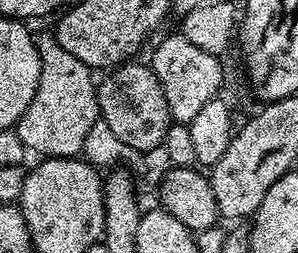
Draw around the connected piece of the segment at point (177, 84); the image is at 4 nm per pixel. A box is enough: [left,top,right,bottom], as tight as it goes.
[150,34,224,124]

